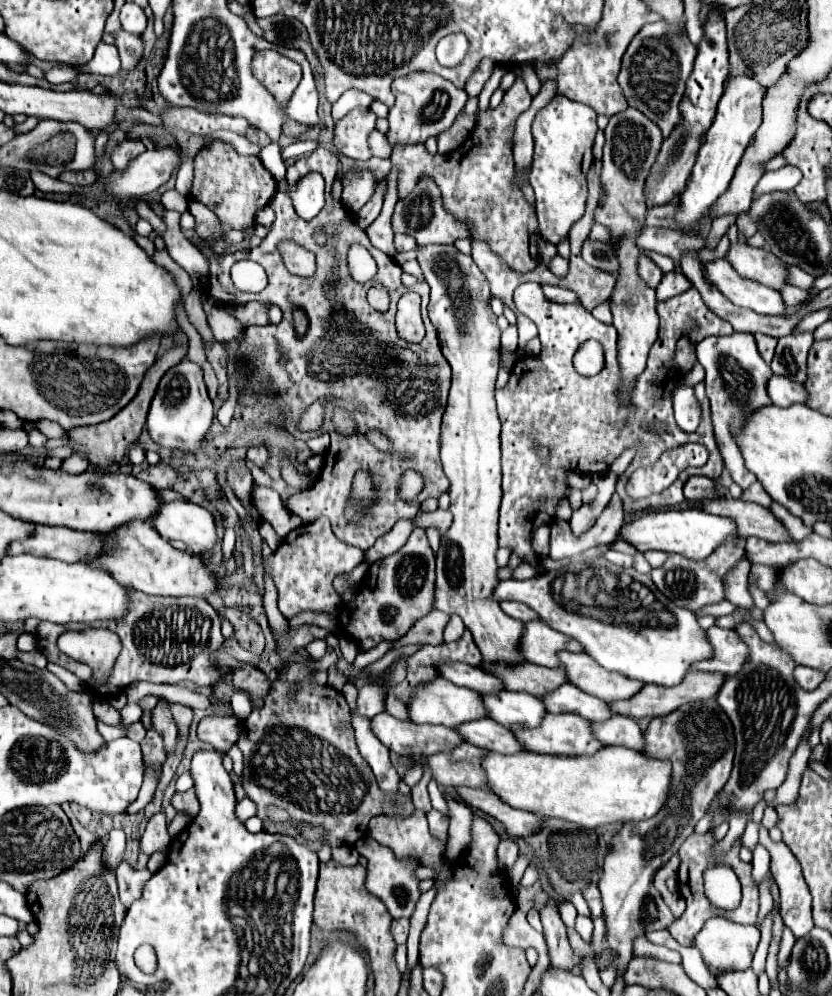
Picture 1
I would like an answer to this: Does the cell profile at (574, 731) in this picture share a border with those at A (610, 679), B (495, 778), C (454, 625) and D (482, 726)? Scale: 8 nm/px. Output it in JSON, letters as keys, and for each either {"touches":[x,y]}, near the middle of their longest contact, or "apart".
{"A":"apart","B":{"touches":[561,754]},"C":"apart","D":{"touches":[516,739]}}

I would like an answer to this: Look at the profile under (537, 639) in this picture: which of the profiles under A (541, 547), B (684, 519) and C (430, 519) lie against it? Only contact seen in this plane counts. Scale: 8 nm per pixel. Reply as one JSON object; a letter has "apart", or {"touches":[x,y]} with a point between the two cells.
{"A":"apart","B":"apart","C":"apart"}

